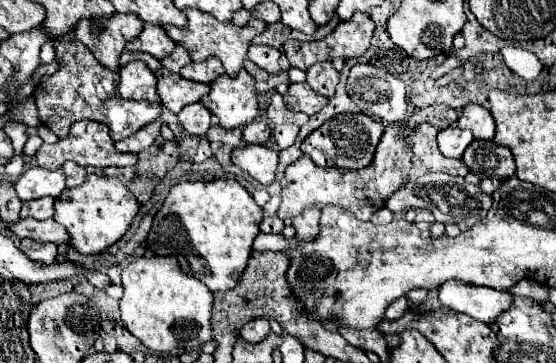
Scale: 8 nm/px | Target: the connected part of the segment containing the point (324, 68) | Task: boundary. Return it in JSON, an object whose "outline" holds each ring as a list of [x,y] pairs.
{"outline":[[[318,62],[314,66],[310,66],[306,70],[308,74],[308,84],[322,96],[326,98],[332,98],[334,92],[336,92],[336,84],[338,84],[338,72],[336,68],[332,66],[332,62]]]}

